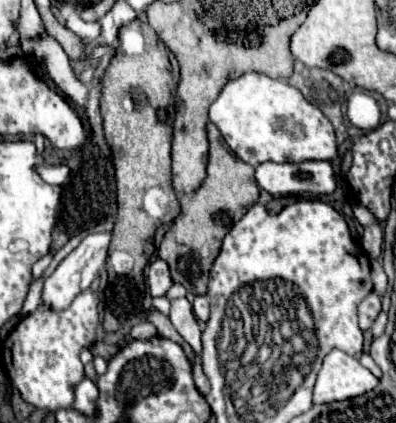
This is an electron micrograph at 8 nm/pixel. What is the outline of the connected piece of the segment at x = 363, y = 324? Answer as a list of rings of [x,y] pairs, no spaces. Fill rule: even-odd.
[[[370,292],[360,304],[358,304],[358,318],[360,318],[360,328],[368,330],[376,316],[380,314],[380,296]]]

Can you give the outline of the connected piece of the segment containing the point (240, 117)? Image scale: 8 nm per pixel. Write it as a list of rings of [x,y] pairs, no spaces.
[[[246,72],[228,80],[208,114],[234,154],[250,166],[258,166],[266,160],[302,162],[336,158],[336,136],[330,120],[288,82],[258,72]]]

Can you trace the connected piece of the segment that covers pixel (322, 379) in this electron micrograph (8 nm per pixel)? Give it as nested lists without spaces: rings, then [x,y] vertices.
[[[332,350],[318,372],[314,384],[314,402],[326,404],[336,400],[348,400],[372,390],[378,384],[378,378],[360,364],[358,358]]]

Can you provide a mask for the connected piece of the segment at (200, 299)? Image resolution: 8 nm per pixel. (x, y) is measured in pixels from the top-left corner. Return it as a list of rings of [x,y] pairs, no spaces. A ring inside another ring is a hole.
[[[196,296],[194,300],[194,312],[196,312],[196,318],[200,322],[206,322],[210,318],[210,306],[208,306],[208,298],[206,296]]]

